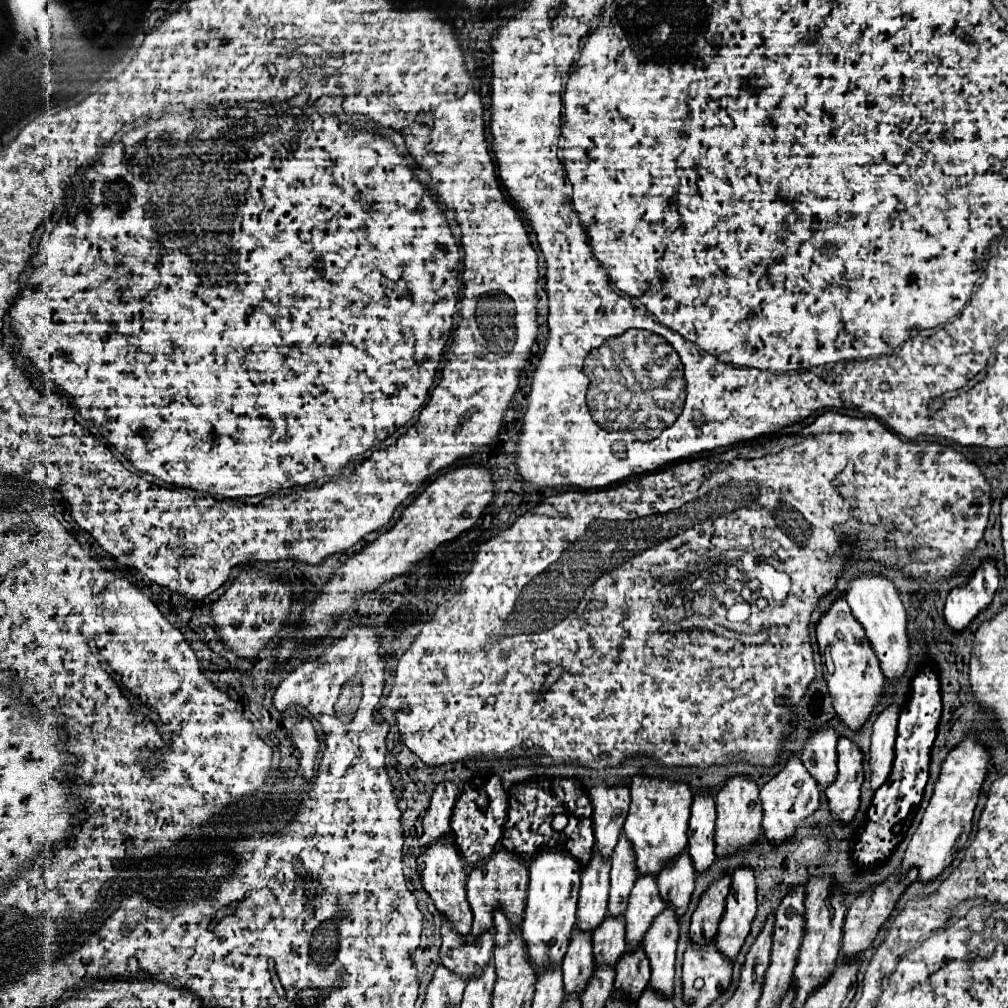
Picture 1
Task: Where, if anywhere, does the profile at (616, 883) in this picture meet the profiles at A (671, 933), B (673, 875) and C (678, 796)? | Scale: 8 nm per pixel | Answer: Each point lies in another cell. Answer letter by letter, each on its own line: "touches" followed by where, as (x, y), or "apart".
A: apart
B: apart
C: touches (633, 850)

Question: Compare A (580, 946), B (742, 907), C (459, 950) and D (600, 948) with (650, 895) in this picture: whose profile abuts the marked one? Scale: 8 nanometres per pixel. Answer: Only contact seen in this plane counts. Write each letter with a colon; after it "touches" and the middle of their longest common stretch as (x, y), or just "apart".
A: apart
B: apart
C: apart
D: touches (625, 931)

